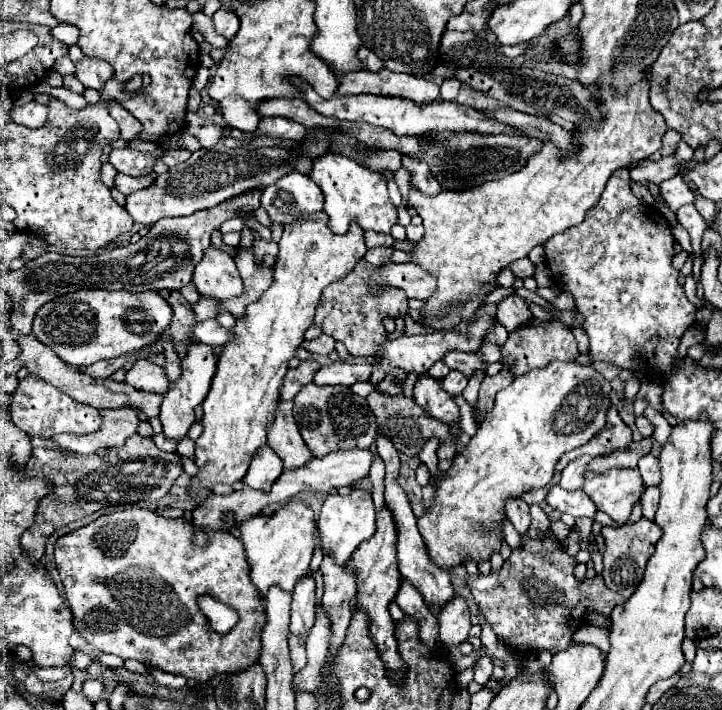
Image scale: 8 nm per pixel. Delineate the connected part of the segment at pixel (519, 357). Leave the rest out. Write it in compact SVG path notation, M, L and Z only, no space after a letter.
M531 318L529 324L521 324L513 332L509 332L509 338L505 342L505 348L501 348L503 354L503 364L513 364L515 376L525 374L533 368L543 368L551 360L575 360L579 356L577 352L577 340L571 332L571 328L559 320L539 320Z

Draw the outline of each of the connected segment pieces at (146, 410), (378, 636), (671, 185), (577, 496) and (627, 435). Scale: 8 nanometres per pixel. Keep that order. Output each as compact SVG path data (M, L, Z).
M17 334L17 344L19 344L19 356L17 360L21 360L21 364L33 374L43 378L45 382L57 386L61 392L65 392L67 396L71 396L73 400L81 402L81 404L89 404L97 410L101 408L131 408L135 412L143 412L147 418L159 416L159 406L163 396L151 394L151 392L141 392L125 382L115 382L111 378L105 380L97 380L87 376L85 372L81 372L79 368L69 368L63 360L59 360L51 348L45 348L45 344L41 344L33 334Z
M381 510L377 512L377 532L365 542L361 544L361 548L357 548L357 552L353 552L349 566L357 572L357 590L359 590L359 598L357 598L357 608L365 610L371 618L371 636L377 644L377 648L381 648L381 656L385 660L385 666L391 670L393 678L401 678L405 674L405 664L399 658L397 652L397 640L393 636L393 628L395 622L389 616L389 602L395 598L395 592L401 584L401 574L397 568L397 558L395 558L395 528L393 528L393 520L389 516L389 510Z
M673 176L671 180L665 180L659 188L673 212L677 212L685 204L695 202L695 192L689 188L689 184L681 176Z
M555 484L553 488L549 488L545 500L547 500L547 504L553 506L555 510L567 512L567 514L571 514L573 518L579 518L579 516L593 518L595 512L597 512L595 504L591 502L591 498L589 498L583 490L565 490L565 488L561 488L559 484Z
M615 410L609 412L607 416L607 424L605 424L605 432L601 432L601 436L595 436L593 440L589 440L589 444L571 450L569 456L571 460L589 454L589 456L603 456L621 448L627 448L631 444L631 428L619 418L619 414Z

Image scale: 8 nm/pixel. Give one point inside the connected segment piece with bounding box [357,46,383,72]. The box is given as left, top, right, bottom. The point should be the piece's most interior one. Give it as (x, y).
(368, 59)

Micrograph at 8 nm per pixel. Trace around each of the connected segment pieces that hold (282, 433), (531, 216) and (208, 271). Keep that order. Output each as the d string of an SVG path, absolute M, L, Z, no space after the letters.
M281 400L281 404L279 404L273 428L269 428L269 446L283 460L285 470L301 468L313 458L309 448L305 448L305 442L299 434L299 428L293 420L289 402Z
M605 72L597 84L597 108L601 118L583 122L573 130L573 148L561 150L549 140L543 140L539 152L535 152L527 166L521 172L505 176L505 180L495 180L489 184L481 184L481 188L473 188L469 192L441 192L435 198L419 196L417 190L411 192L409 204L417 208L423 218L425 236L413 248L413 262L421 268L433 272L437 276L437 296L427 300L427 308L421 310L425 324L429 328L455 328L461 320L469 320L473 312L483 304L483 294L491 292L489 288L479 288L477 282L495 282L495 272L509 266L509 262L525 258L533 246L547 242L551 236L579 224L585 218L585 212L597 204L601 198L609 176L619 168L629 168L631 162L639 162L649 158L653 152L661 148L661 140L667 132L663 116L653 110L649 104L649 86L651 72L643 72L643 78L635 82L625 96L619 96L611 86L611 72Z
M209 246L201 258L201 262L197 264L195 272L193 272L193 284L197 286L201 296L213 296L217 300L225 300L225 298L235 298L243 292L243 280L239 276L239 270L233 262L233 258L215 246Z

